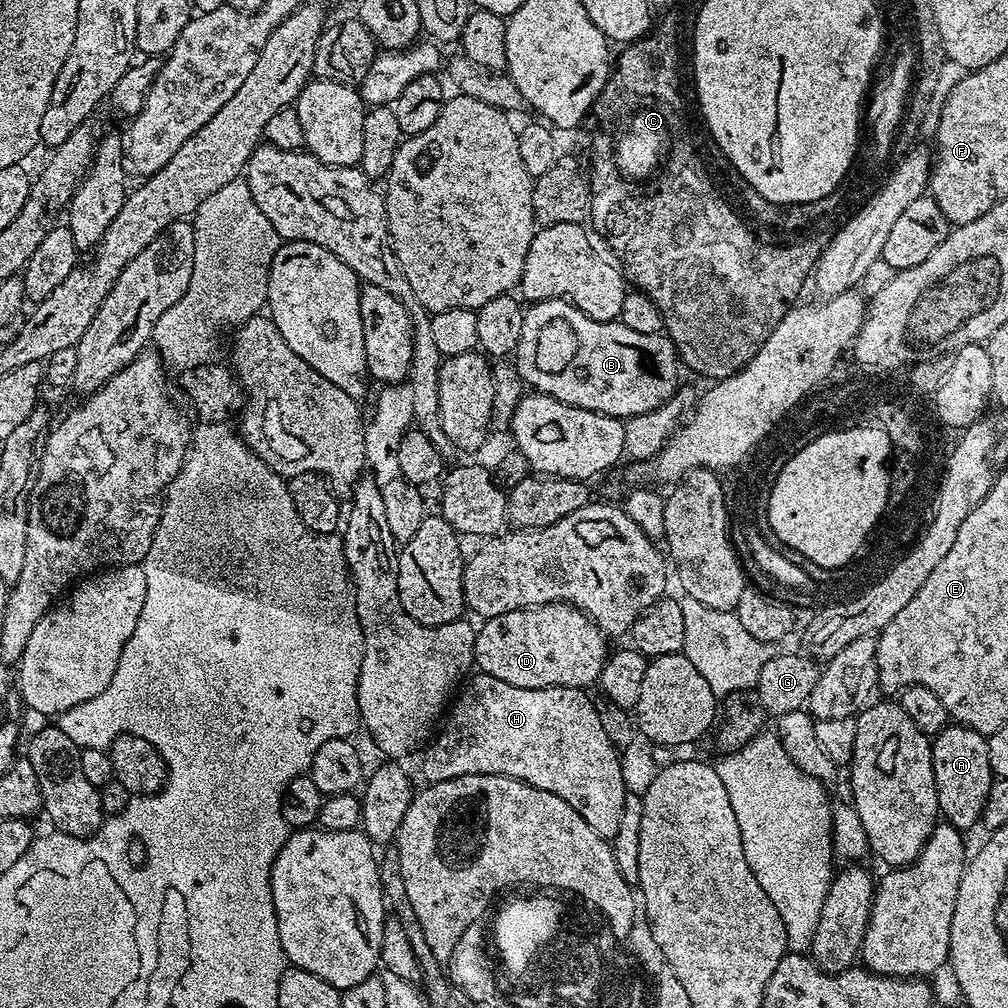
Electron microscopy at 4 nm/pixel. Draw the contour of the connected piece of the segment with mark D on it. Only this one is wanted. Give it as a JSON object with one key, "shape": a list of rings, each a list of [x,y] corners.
{"shape":[[[538,604],[534,608],[514,610],[501,616],[489,616],[481,624],[484,625],[479,625],[476,634],[475,667],[479,669],[483,675],[493,676],[502,682],[510,682],[510,686],[518,686],[519,688],[578,688],[588,690],[591,689],[591,684],[593,687],[593,685],[599,681],[600,675],[602,674],[602,666],[608,661],[610,655],[610,647],[608,648],[609,641],[606,639],[604,631],[602,631],[582,609],[575,608],[573,604]]]}

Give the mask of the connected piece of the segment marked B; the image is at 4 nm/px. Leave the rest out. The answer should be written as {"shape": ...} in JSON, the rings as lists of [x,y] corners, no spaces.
{"shape":[[[538,300],[525,307],[514,365],[529,389],[617,418],[662,407],[682,384],[680,357],[667,335],[638,334],[616,320],[595,320],[566,300]]]}

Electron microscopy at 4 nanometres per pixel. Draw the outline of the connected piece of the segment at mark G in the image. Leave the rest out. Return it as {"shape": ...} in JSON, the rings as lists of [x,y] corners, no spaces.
{"shape":[[[784,652],[781,654],[773,654],[769,661],[762,667],[761,674],[757,679],[754,687],[756,693],[756,704],[760,708],[751,708],[746,701],[743,700],[744,696],[740,694],[733,694],[727,697],[726,703],[722,708],[722,720],[724,716],[724,725],[720,728],[720,733],[716,736],[716,744],[721,748],[721,753],[727,754],[736,751],[737,748],[746,746],[755,736],[761,735],[764,724],[764,712],[769,712],[772,718],[779,718],[782,714],[787,712],[799,712],[807,705],[810,698],[810,690],[814,690],[814,686],[818,686],[818,678],[820,677],[822,668],[817,661],[813,660],[807,654],[799,656],[796,652]]]}

